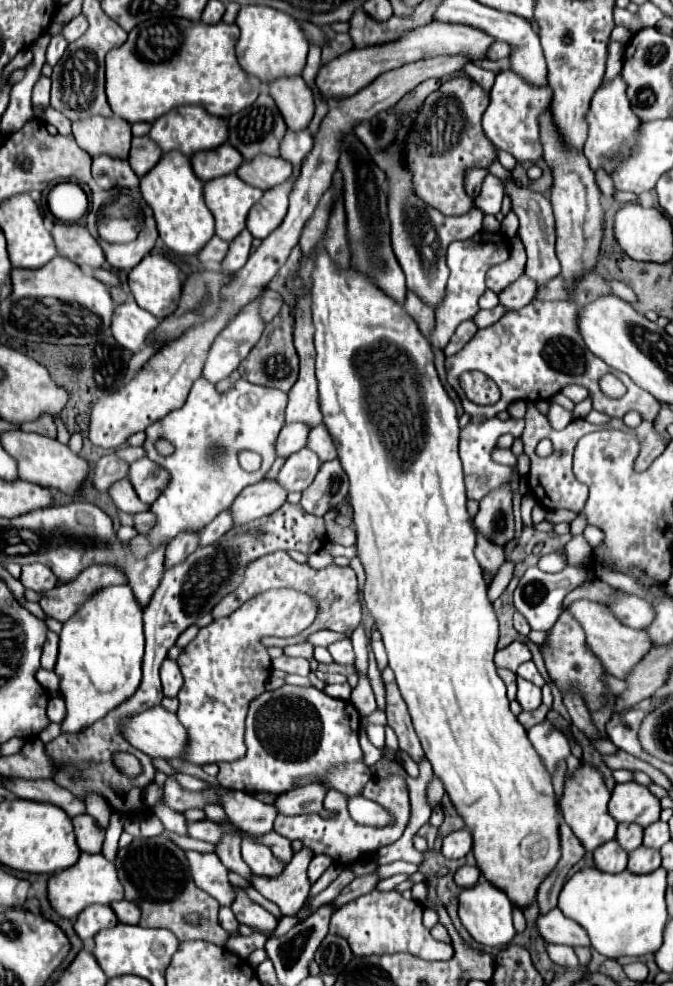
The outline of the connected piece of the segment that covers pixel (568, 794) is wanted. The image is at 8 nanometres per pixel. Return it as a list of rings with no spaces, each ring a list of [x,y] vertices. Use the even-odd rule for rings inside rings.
[[[580,761],[580,767],[564,781],[564,793],[560,795],[560,811],[564,815],[564,821],[574,831],[574,835],[586,847],[586,851],[594,851],[602,843],[612,841],[616,837],[618,823],[608,813],[608,801],[610,801],[610,791],[606,789],[600,771],[590,763]]]

